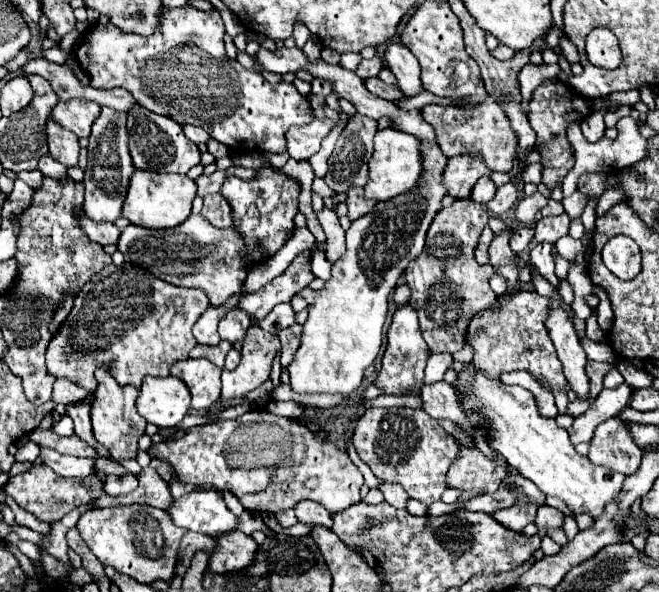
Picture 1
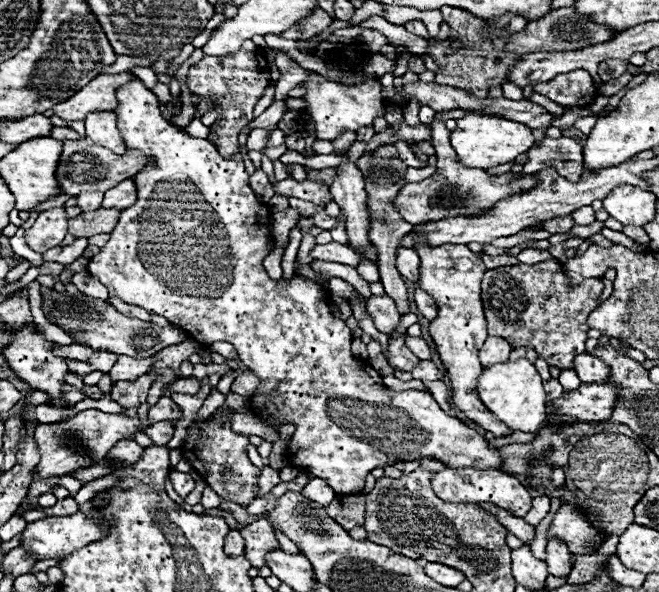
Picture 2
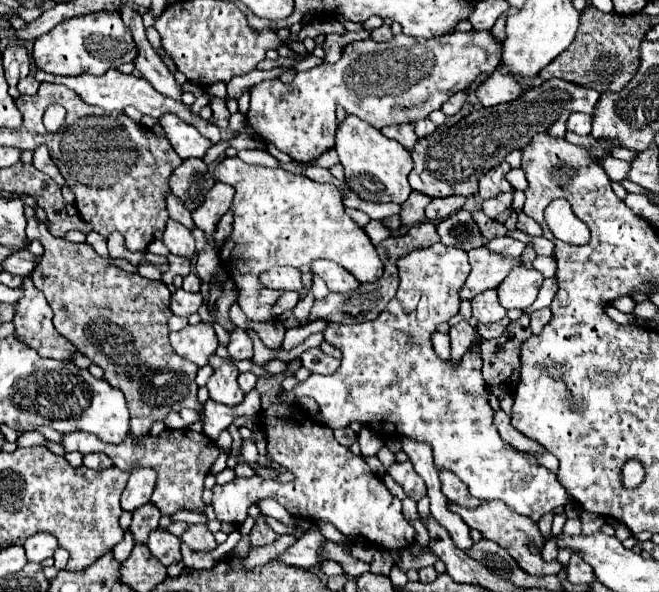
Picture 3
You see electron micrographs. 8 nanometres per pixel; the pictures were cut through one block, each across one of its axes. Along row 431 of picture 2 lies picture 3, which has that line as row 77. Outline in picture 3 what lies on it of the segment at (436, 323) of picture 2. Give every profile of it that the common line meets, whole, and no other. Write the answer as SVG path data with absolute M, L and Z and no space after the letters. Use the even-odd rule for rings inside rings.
M494 70L478 88L476 88L476 98L482 102L482 106L496 106L502 102L518 100L522 94L522 86L510 76Z

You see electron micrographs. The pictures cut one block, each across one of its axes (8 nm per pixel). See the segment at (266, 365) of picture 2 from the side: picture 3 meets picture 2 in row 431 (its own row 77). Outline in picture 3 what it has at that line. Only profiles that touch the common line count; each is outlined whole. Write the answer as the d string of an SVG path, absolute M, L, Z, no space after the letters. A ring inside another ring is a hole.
M452 30L452 32L448 32L446 36L438 36L438 38L430 38L430 40L426 40L426 38L410 38L410 36L398 34L394 40L382 42L382 44L380 44L380 42L374 42L374 40L352 42L352 44L348 44L348 46L344 48L342 58L340 58L336 64L326 64L326 62L324 62L324 64L320 64L320 66L316 66L316 68L310 68L310 70L306 70L306 72L298 72L296 78L294 78L290 84L284 84L284 82L280 82L280 78L274 78L274 80L264 80L264 82L252 86L252 90L250 90L248 126L250 126L262 140L272 142L280 152L292 156L292 158L298 160L298 162L310 162L310 160L318 158L320 154L328 152L330 148L334 148L336 108L338 108L338 106L342 106L348 114L354 114L354 116L366 120L366 122L372 124L374 128L384 128L384 126L392 126L392 124L414 124L414 122L418 122L418 120L424 120L430 112L440 110L440 106L444 104L446 98L450 98L455 92L464 91L464 88L468 88L468 84L470 84L478 74L482 74L482 72L486 72L486 74L494 72L494 70L498 68L498 44L500 44L500 42L496 42L496 40L490 36L490 32L474 32L474 30L472 30L472 32L454 32L454 30Z

